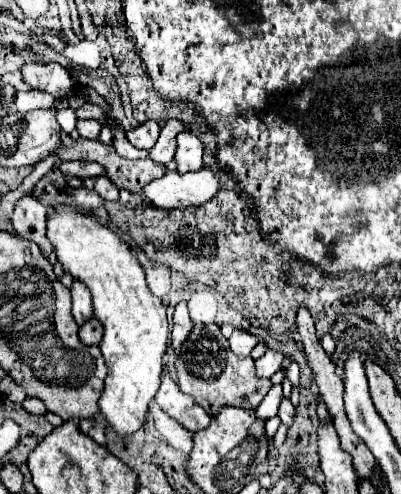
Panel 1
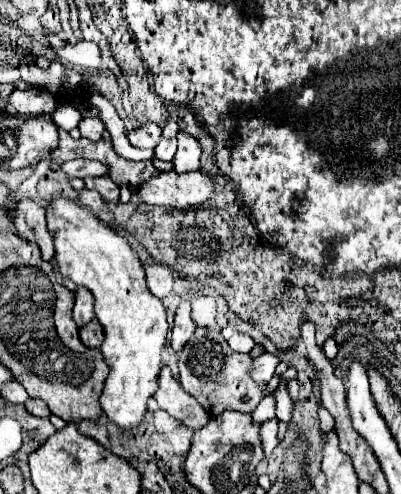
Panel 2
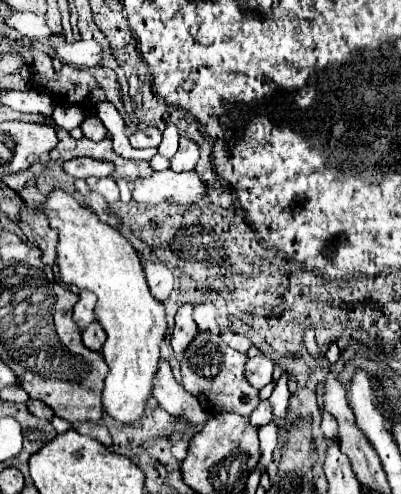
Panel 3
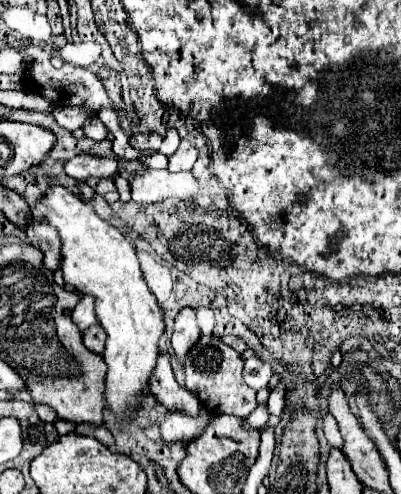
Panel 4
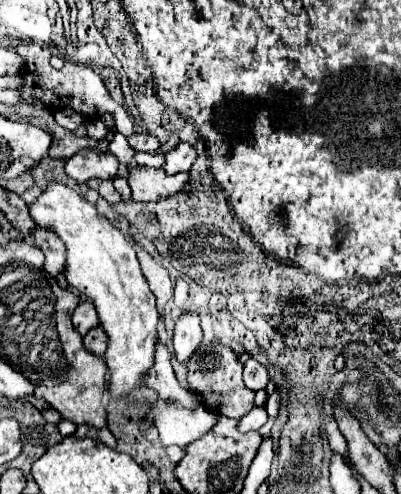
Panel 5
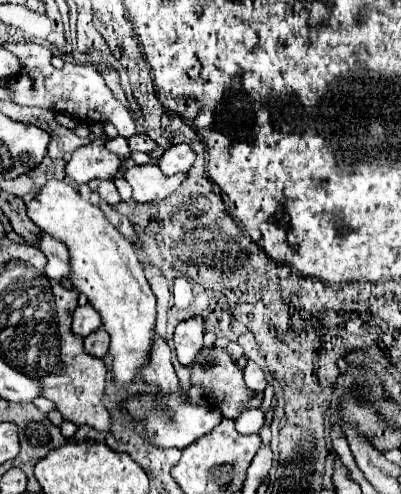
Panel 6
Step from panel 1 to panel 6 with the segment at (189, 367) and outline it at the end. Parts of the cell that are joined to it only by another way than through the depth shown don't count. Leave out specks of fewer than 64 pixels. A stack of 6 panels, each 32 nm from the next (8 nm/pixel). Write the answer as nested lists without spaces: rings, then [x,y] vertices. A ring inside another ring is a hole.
[[[204,346],[198,352],[196,360],[190,364],[190,370],[192,370],[192,376],[190,376],[192,386],[200,386],[204,390],[206,402],[212,408],[220,408],[220,412],[224,412],[226,418],[236,418],[244,410],[248,410],[248,404],[250,404],[250,400],[254,396],[252,396],[252,392],[244,384],[240,364],[228,354],[226,348],[220,348],[220,346]]]

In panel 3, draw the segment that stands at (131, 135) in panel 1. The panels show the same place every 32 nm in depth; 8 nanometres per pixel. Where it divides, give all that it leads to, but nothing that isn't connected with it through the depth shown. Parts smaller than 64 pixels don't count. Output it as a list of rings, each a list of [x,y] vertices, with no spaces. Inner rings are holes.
[[[146,126],[146,130],[136,130],[130,134],[130,144],[134,148],[158,148],[160,130],[156,126]]]

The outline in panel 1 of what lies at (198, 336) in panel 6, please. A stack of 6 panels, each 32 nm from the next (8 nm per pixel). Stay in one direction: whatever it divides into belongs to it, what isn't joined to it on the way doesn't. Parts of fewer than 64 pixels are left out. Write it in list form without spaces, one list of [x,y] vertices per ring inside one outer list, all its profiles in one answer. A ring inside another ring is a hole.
[[[178,302],[176,308],[174,308],[174,316],[172,316],[172,346],[174,350],[188,338],[192,330],[192,320],[188,316],[188,310],[186,310],[186,302]]]

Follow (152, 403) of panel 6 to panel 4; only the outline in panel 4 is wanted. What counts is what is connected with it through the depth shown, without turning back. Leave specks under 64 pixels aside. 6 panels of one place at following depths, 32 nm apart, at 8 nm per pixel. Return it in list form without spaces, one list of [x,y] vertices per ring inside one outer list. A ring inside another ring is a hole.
[[[206,410],[200,412],[200,418],[190,418],[184,412],[168,412],[166,422],[160,426],[164,442],[190,442],[202,434],[202,430],[210,422],[210,414]]]

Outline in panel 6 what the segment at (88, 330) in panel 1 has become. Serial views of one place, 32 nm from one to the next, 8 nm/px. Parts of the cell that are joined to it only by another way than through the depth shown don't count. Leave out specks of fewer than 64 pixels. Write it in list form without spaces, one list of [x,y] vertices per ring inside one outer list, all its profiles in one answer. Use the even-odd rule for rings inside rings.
[[[98,328],[96,332],[90,332],[84,338],[84,348],[88,350],[88,354],[98,356],[98,358],[104,358],[106,352],[108,352],[108,342],[110,342],[108,334],[102,328]]]

